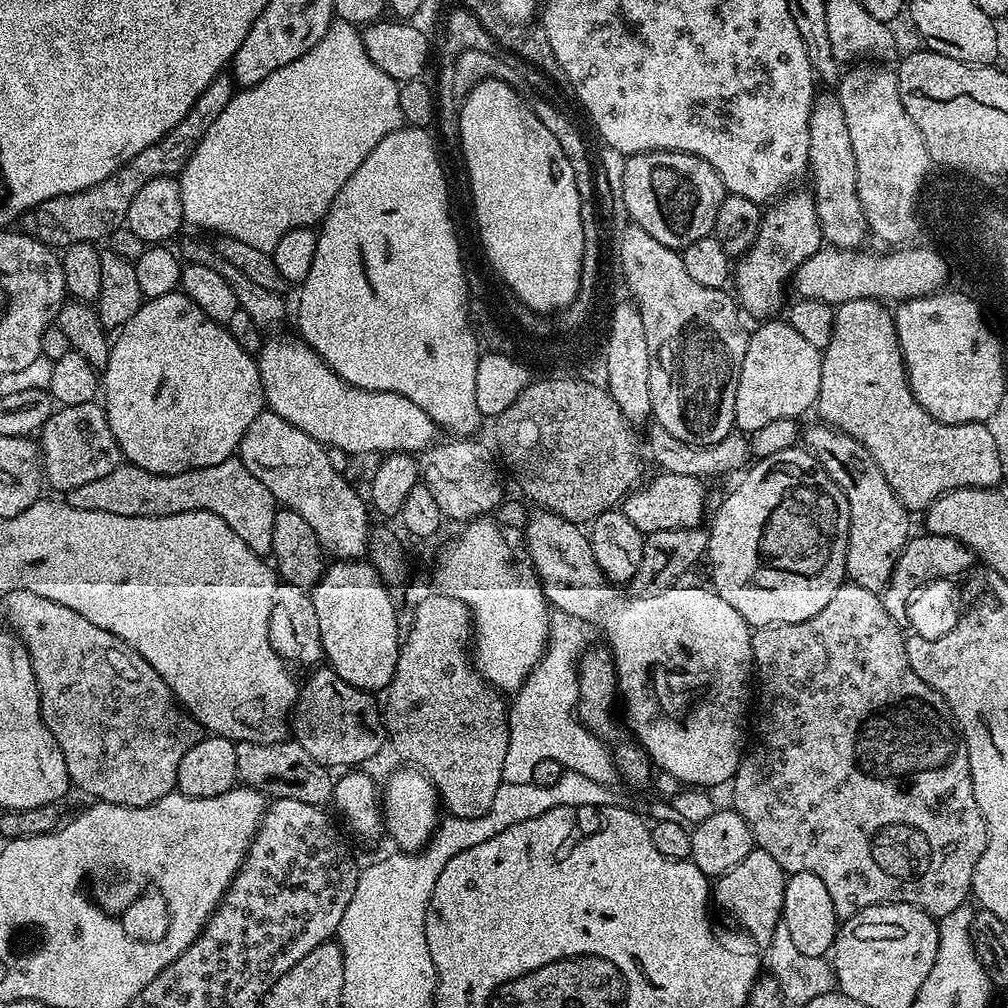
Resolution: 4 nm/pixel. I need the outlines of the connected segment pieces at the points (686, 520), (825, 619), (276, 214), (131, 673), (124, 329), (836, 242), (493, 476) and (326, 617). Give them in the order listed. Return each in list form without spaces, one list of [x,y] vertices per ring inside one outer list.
[[[660,472],[649,484],[643,484],[641,483],[639,487],[629,492],[622,501],[622,510],[626,518],[630,518],[630,522],[634,522],[634,526],[638,526],[640,532],[647,534],[671,528],[698,528],[705,523],[704,511],[708,508],[708,492],[704,489],[705,481],[701,477]]]
[[[845,582],[834,598],[814,614],[814,618],[755,629],[752,634],[752,663],[758,692],[760,688],[760,721],[756,724],[756,741],[749,752],[747,749],[743,753],[738,770],[730,781],[730,804],[750,826],[755,847],[766,850],[766,854],[770,854],[786,874],[818,874],[818,878],[826,882],[826,890],[830,890],[830,902],[834,902],[834,910],[841,921],[849,920],[855,912],[875,904],[909,904],[934,918],[965,907],[967,900],[964,899],[969,899],[972,891],[974,866],[978,866],[978,858],[982,858],[982,850],[986,850],[988,841],[982,810],[978,802],[974,802],[970,758],[946,698],[914,674],[908,661],[905,633],[898,622],[886,614],[883,599],[866,590],[866,586]]]
[[[333,19],[322,42],[318,42],[318,46],[314,46],[314,50],[310,50],[306,54],[302,54],[302,58],[290,62],[290,66],[282,66],[278,70],[274,70],[274,74],[266,74],[266,78],[262,78],[262,82],[237,91],[233,95],[232,101],[226,106],[226,110],[222,110],[222,114],[218,114],[218,118],[214,118],[210,130],[206,130],[202,142],[198,142],[194,154],[190,154],[186,166],[178,174],[185,221],[189,225],[192,223],[197,224],[200,228],[209,228],[210,231],[216,232],[215,234],[220,236],[233,236],[238,238],[238,242],[246,242],[249,246],[255,246],[258,250],[270,253],[274,250],[274,246],[278,246],[282,234],[290,234],[290,230],[295,228],[312,228],[319,225],[323,221],[324,215],[330,210],[338,190],[342,190],[342,186],[346,186],[350,174],[354,174],[354,170],[358,170],[358,166],[362,166],[362,162],[366,162],[366,154],[370,154],[370,150],[374,150],[374,146],[378,146],[378,142],[382,142],[382,138],[386,138],[386,134],[398,130],[404,124],[402,106],[398,106],[399,89],[400,84],[394,78],[390,78],[390,74],[386,74],[386,70],[378,70],[378,66],[374,66],[374,62],[370,62],[370,54],[366,54],[361,29],[355,24],[346,23],[345,20]]]
[[[30,590],[7,592],[2,598],[9,628],[20,637],[30,654],[36,684],[40,688],[40,713],[64,755],[68,779],[101,804],[141,808],[177,791],[178,766],[186,750],[202,738],[202,726],[174,699],[166,682],[122,638],[82,618],[70,606],[30,594]]]
[[[177,290],[170,294],[162,294],[162,298],[145,299],[140,309],[125,324],[120,325],[108,349],[108,365],[102,370],[102,407],[110,422],[110,430],[114,430],[114,438],[120,447],[121,457],[127,463],[138,466],[142,470],[169,476],[189,472],[195,468],[218,466],[218,462],[233,459],[237,455],[246,430],[250,430],[250,422],[254,422],[254,418],[258,418],[261,412],[265,411],[266,405],[257,357],[253,353],[242,350],[242,346],[234,342],[225,325],[214,322],[189,296]]]
[[[832,90],[821,91],[810,110],[808,172],[812,176],[810,191],[816,199],[821,237],[834,248],[859,249],[863,245],[860,243],[864,235],[867,237],[870,229],[858,198],[858,166],[854,158],[854,146],[850,146],[846,114],[842,114],[839,95]]]
[[[452,438],[438,442],[417,457],[421,481],[437,500],[445,519],[467,522],[493,513],[504,498],[499,465],[493,449],[477,438]]]
[[[337,559],[332,563],[325,567],[324,576],[310,592],[314,614],[318,614],[318,630],[324,647],[324,660],[327,667],[333,668],[338,678],[350,682],[350,686],[360,688],[363,692],[379,693],[379,688],[380,691],[387,689],[394,678],[402,643],[402,625],[396,617],[394,602],[390,602],[390,594],[371,563],[363,559]]]

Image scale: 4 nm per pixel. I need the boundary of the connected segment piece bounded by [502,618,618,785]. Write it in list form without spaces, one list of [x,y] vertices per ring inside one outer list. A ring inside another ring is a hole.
[[[560,618],[548,630],[548,647],[544,657],[536,663],[536,668],[528,675],[519,692],[515,693],[508,709],[508,745],[506,746],[506,762],[502,762],[502,781],[506,784],[522,782],[533,783],[536,767],[547,760],[561,764],[561,769],[586,774],[586,778],[594,778],[594,782],[611,785],[617,779],[616,761],[611,747],[589,728],[580,723],[576,711],[580,703],[580,657],[586,651],[584,644],[585,629],[571,618]]]

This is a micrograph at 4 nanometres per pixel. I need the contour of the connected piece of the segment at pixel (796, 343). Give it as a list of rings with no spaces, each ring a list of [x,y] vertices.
[[[772,318],[761,323],[757,332],[753,331],[748,338],[746,358],[742,358],[742,374],[738,378],[738,394],[734,414],[735,427],[745,434],[762,430],[770,422],[779,420],[796,420],[804,411],[811,409],[818,398],[818,390],[822,382],[822,352],[821,349],[810,346],[794,326],[790,326],[783,319]]]

